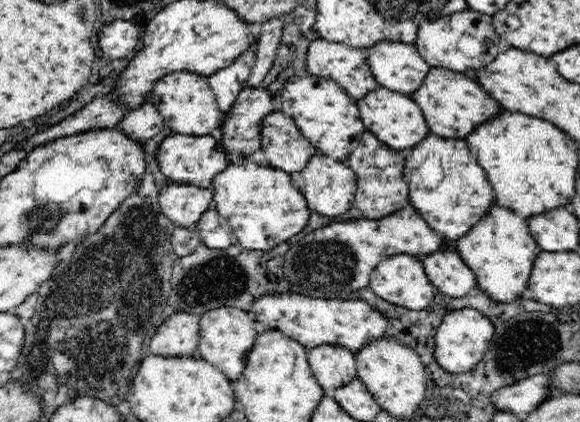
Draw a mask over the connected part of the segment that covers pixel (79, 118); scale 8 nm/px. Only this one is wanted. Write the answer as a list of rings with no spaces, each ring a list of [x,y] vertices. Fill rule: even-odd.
[[[106,96],[95,97],[93,102],[83,106],[79,112],[67,116],[65,120],[57,122],[47,130],[39,130],[37,134],[32,134],[27,140],[21,141],[17,148],[24,149],[27,144],[38,147],[65,136],[73,136],[89,130],[101,130],[101,128],[114,128],[126,114],[126,110],[112,104]]]

